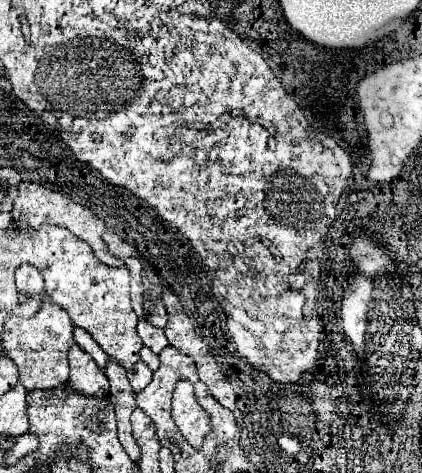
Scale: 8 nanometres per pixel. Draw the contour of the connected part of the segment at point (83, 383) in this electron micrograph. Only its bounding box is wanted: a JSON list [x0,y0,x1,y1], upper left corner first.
[70,346,108,400]

